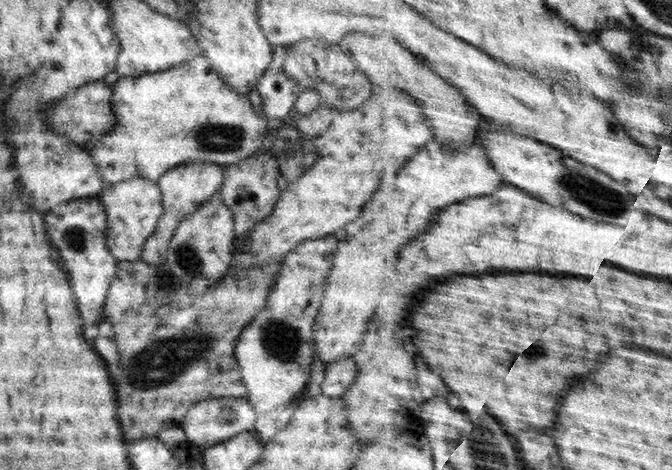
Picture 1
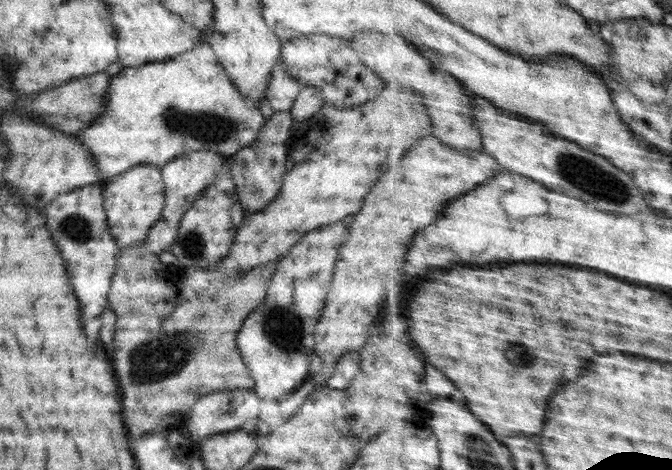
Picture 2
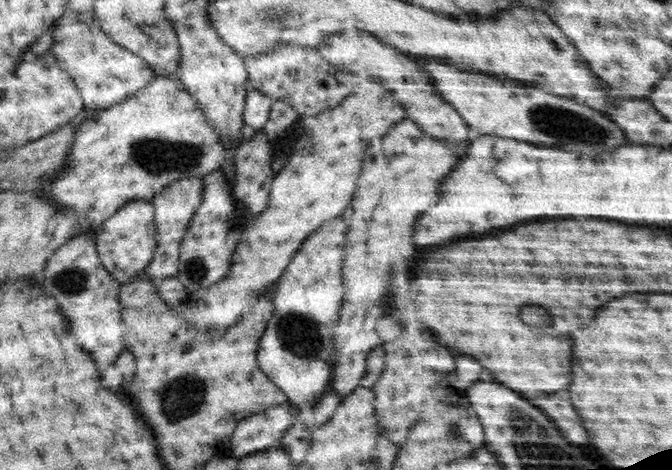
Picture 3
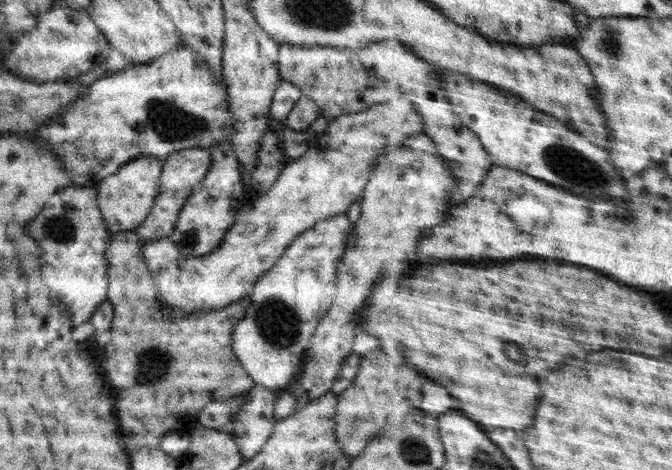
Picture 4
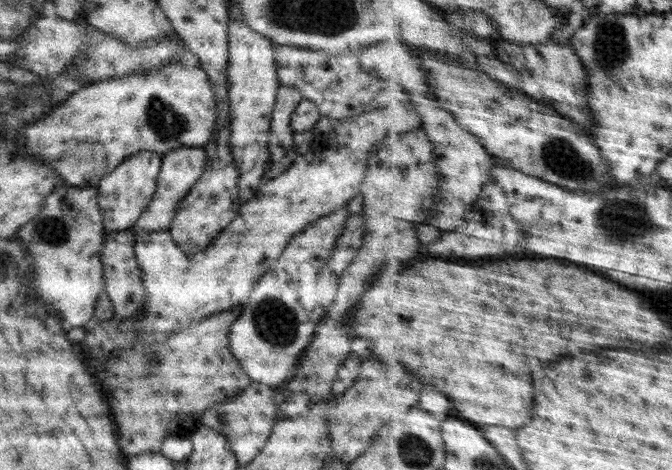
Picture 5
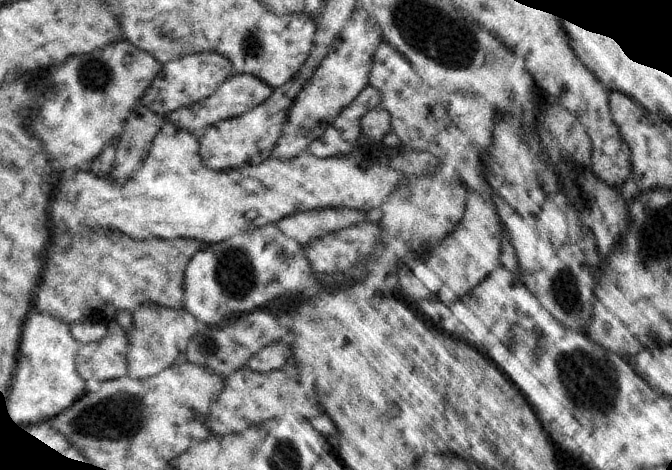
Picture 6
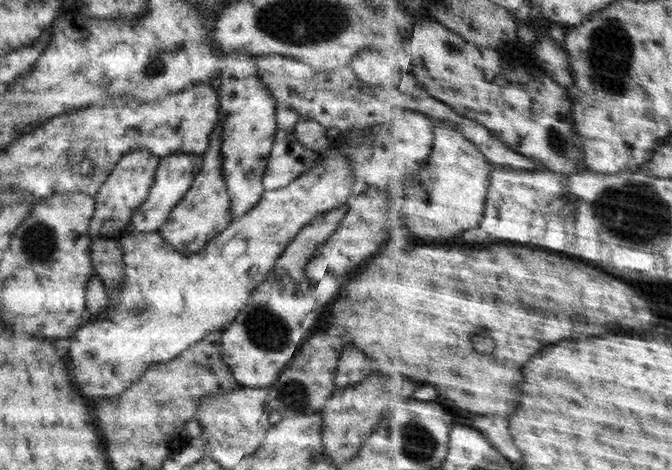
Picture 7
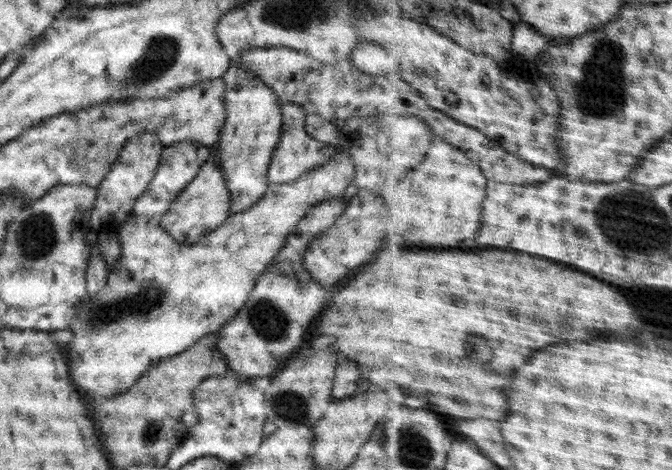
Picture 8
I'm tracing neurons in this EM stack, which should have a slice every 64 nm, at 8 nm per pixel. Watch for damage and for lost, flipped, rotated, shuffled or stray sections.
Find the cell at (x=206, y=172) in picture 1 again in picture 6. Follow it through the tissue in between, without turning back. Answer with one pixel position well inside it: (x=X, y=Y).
(x=241, y=93)

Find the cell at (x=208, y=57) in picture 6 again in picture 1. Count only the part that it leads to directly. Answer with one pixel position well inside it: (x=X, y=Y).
(x=133, y=208)

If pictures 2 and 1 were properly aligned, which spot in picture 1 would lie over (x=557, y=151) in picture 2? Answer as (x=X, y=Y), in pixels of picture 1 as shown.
(x=551, y=160)

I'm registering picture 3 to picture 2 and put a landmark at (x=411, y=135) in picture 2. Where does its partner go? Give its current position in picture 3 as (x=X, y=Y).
(x=390, y=122)

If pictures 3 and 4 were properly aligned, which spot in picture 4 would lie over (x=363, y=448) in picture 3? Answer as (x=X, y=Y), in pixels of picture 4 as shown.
(x=320, y=449)

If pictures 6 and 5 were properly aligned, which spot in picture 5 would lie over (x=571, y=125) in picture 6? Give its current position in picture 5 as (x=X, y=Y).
(x=473, y=15)

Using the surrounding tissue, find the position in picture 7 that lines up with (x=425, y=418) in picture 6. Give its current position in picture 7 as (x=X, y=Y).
(x=513, y=332)

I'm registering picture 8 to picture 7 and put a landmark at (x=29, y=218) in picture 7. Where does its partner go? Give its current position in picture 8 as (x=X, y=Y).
(x=32, y=210)

